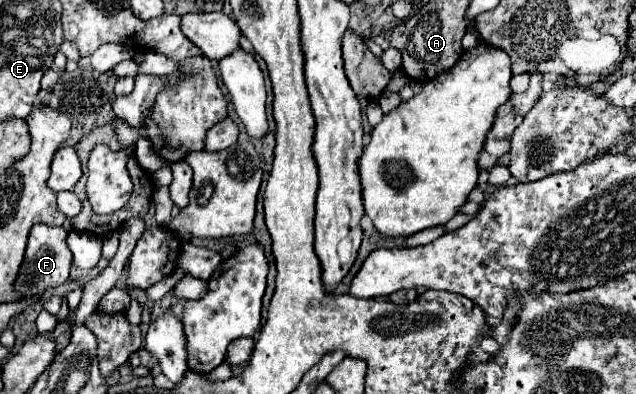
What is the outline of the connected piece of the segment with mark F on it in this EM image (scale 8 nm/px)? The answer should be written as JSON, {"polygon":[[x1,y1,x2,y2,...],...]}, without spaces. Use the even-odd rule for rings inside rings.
{"polygon":[[35,225,29,233,27,253,21,267,21,279,17,281,17,289,23,297,33,297,49,287,63,285,69,277,71,269,71,251,65,245,67,231,63,227,49,227,49,225]]}

